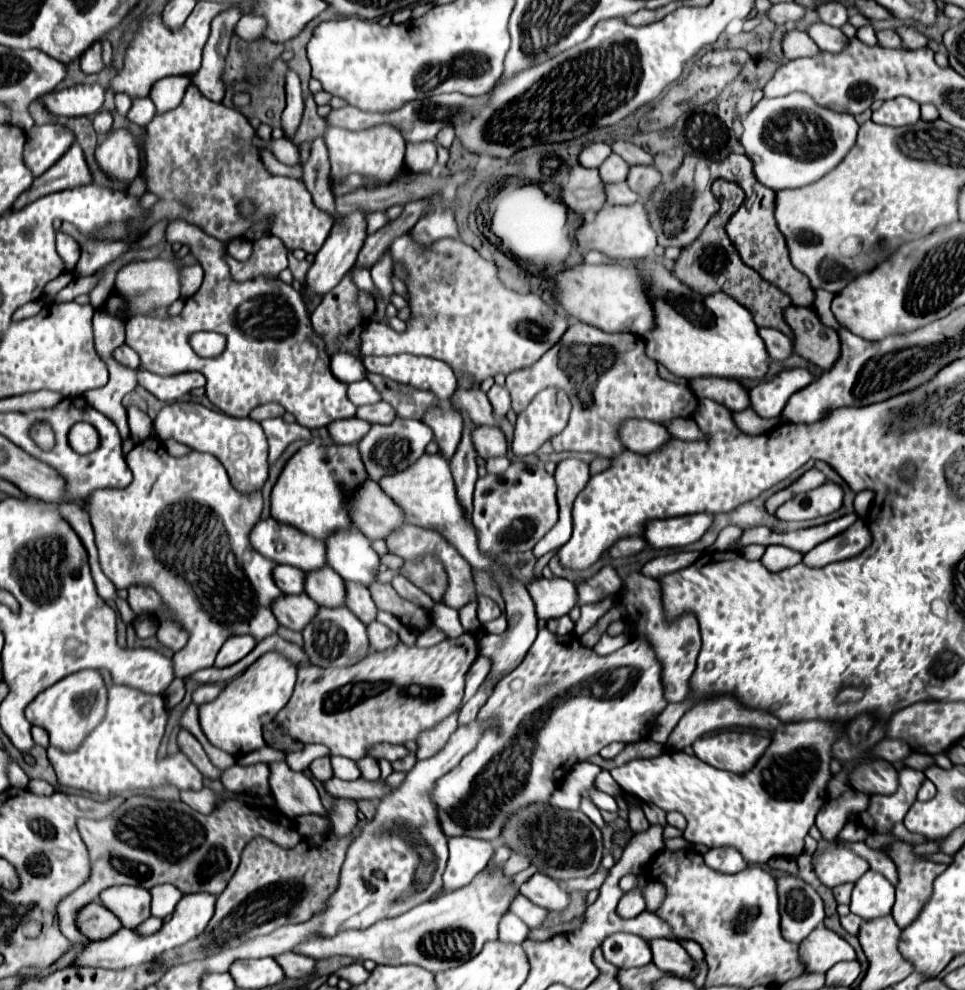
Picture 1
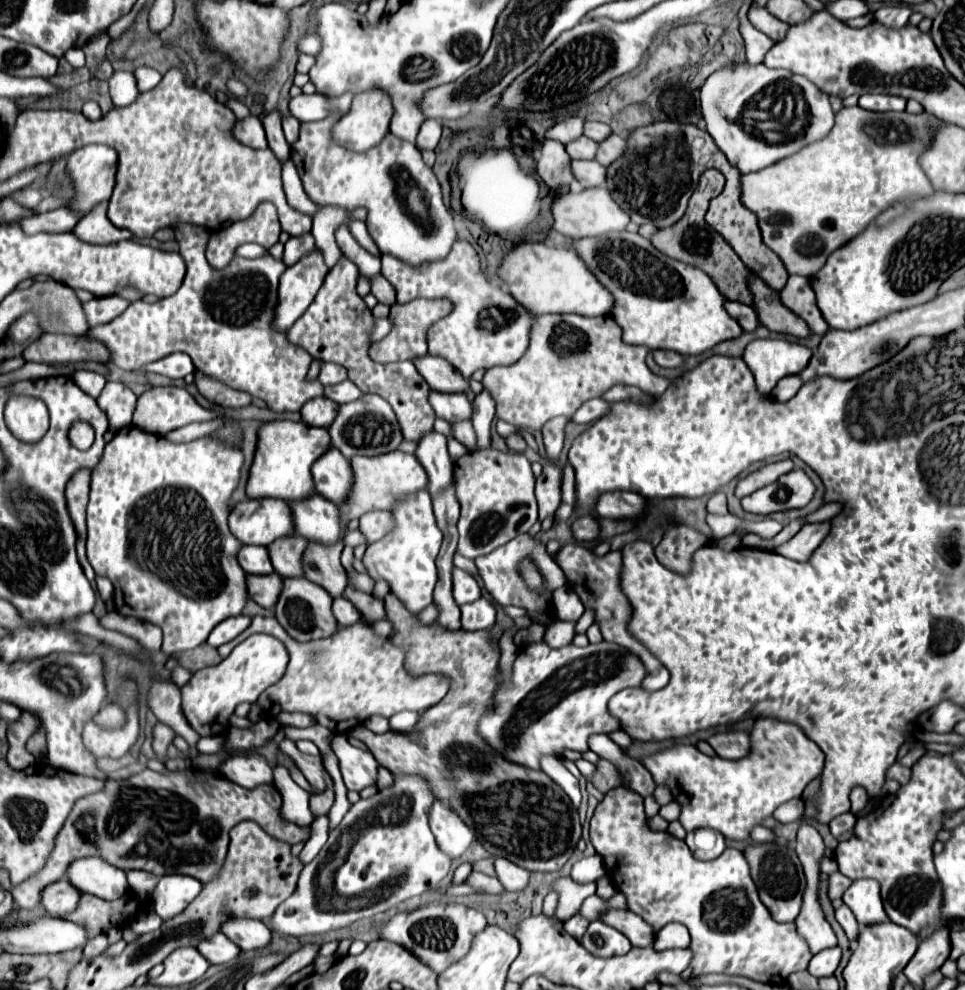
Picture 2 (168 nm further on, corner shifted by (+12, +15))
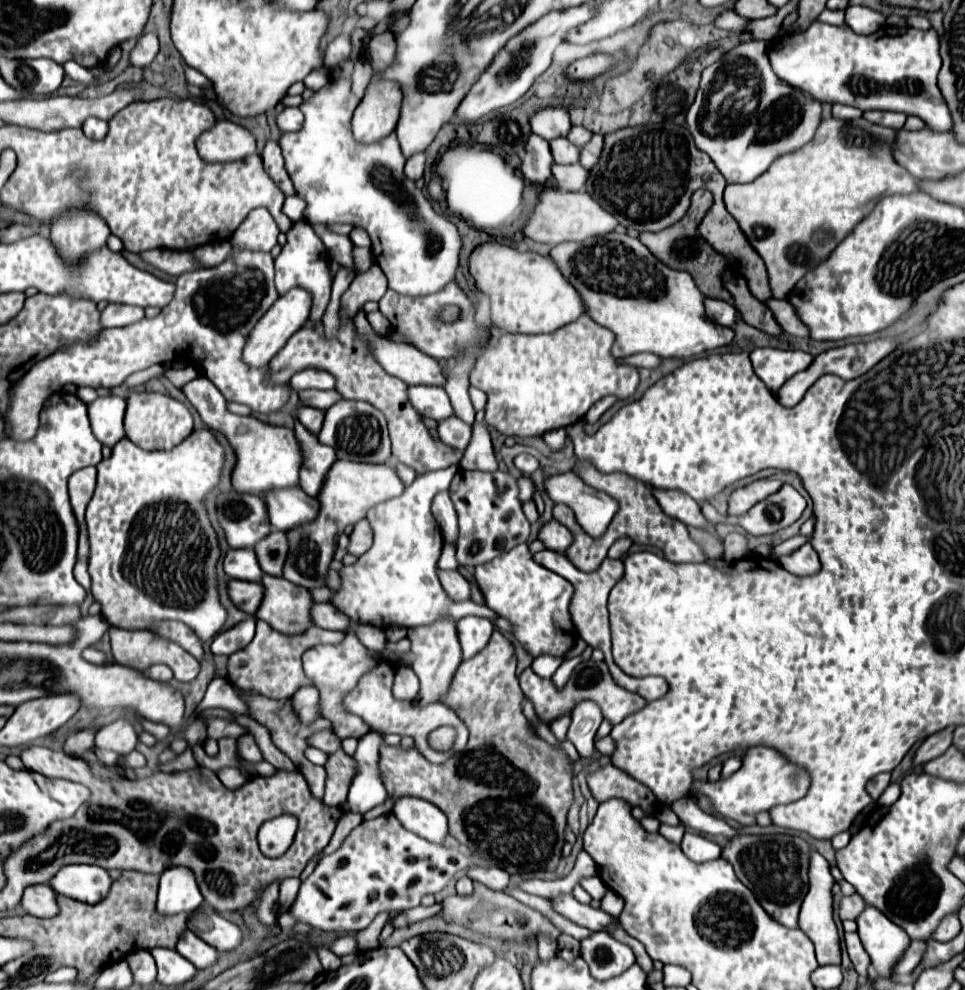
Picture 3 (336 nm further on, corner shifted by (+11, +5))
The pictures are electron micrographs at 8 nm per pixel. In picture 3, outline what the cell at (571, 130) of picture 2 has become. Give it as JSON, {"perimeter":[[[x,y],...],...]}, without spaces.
{"perimeter":[[[559,107],[543,109],[531,117],[531,129],[533,133],[541,135],[547,141],[557,139],[557,137],[567,137],[571,131],[569,113]]]}

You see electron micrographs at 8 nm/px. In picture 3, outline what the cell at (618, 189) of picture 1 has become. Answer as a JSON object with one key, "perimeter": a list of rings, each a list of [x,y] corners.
{"perimeter":[[[553,165],[553,177],[563,191],[579,191],[585,187],[585,179],[589,177],[589,171],[577,165]]]}

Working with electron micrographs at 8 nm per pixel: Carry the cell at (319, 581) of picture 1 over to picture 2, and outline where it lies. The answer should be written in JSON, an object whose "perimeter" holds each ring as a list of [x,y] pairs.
{"perimeter":[[[288,535],[288,537],[280,537],[272,541],[270,545],[266,545],[274,571],[282,577],[302,575],[300,557],[306,549],[306,543],[308,541],[302,535]]]}

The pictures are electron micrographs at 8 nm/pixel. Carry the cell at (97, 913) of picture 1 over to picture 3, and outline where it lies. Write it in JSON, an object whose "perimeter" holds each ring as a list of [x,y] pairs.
{"perimeter":[[[33,885],[25,889],[21,907],[33,917],[53,917],[57,915],[57,893],[51,885]]]}

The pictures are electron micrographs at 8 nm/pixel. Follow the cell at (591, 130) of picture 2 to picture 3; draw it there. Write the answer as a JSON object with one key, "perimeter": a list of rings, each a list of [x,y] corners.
{"perimeter":[[[571,127],[571,133],[569,133],[569,141],[571,143],[575,143],[577,147],[581,147],[581,145],[585,145],[587,141],[589,141],[589,137],[593,137],[593,133],[591,131],[587,131],[585,127]]]}

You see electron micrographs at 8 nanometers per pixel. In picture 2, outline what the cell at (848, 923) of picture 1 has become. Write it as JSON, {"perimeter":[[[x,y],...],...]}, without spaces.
{"perimeter":[[[842,905],[840,909],[836,909],[836,919],[838,919],[838,923],[842,925],[842,929],[846,931],[846,937],[848,937],[852,943],[856,943],[858,933],[860,933],[860,927],[858,927],[858,921],[856,921],[856,917],[852,915],[852,911],[850,911],[846,905]]]}

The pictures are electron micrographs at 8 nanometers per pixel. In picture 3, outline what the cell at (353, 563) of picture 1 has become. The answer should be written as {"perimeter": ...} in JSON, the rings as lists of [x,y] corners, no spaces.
{"perimeter":[[[299,487],[269,491],[269,495],[265,495],[265,503],[273,527],[285,533],[293,527],[313,523],[319,515],[319,501],[309,499],[309,495],[305,495]]]}

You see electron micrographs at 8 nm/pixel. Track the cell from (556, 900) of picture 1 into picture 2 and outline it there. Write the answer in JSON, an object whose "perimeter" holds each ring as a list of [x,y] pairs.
{"perimeter":[[[498,857],[494,861],[494,869],[496,869],[496,877],[500,879],[500,883],[504,885],[506,891],[522,891],[528,885],[530,873],[526,869],[520,869],[518,865],[514,865],[508,859]]]}

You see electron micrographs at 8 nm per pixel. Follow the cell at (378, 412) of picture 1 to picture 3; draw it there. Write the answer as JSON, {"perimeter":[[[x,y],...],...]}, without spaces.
{"perimeter":[[[309,389],[309,391],[301,391],[299,393],[299,399],[307,407],[315,407],[315,409],[327,411],[333,403],[341,401],[343,397],[337,391],[317,391],[317,389]]]}

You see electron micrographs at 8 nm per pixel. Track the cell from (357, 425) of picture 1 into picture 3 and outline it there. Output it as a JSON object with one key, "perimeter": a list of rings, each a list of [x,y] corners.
{"perimeter":[[[301,407],[297,411],[299,421],[307,427],[307,431],[311,431],[313,435],[317,435],[323,427],[323,419],[325,419],[325,411],[317,411],[313,407]]]}

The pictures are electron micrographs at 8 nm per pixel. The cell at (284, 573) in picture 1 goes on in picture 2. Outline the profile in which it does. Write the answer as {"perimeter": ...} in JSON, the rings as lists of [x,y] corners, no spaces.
{"perimeter":[[[242,545],[238,551],[238,563],[250,575],[268,575],[274,571],[268,561],[268,551],[260,545]]]}

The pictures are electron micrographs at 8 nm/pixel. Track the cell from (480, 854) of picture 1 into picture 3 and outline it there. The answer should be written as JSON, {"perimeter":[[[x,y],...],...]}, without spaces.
{"perimeter":[[[401,797],[395,801],[393,813],[397,819],[401,819],[405,829],[429,839],[431,843],[443,845],[445,837],[449,835],[447,817],[443,815],[443,811],[423,799]]]}

